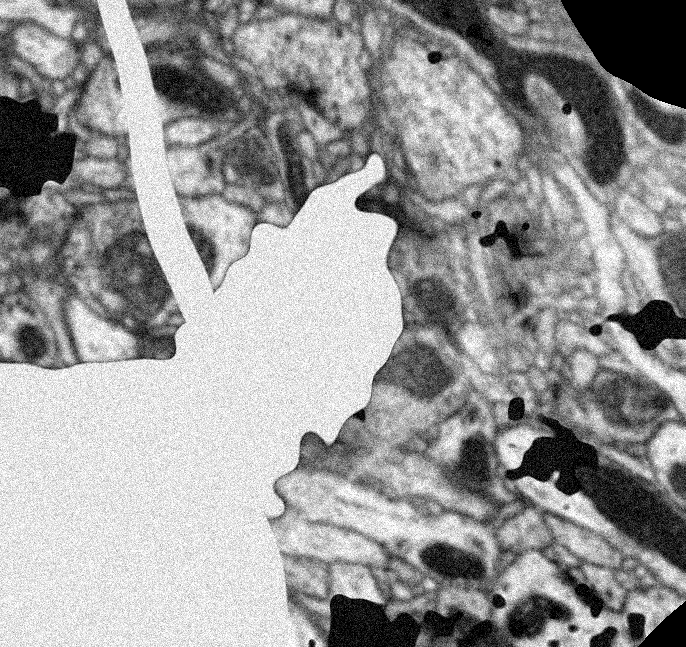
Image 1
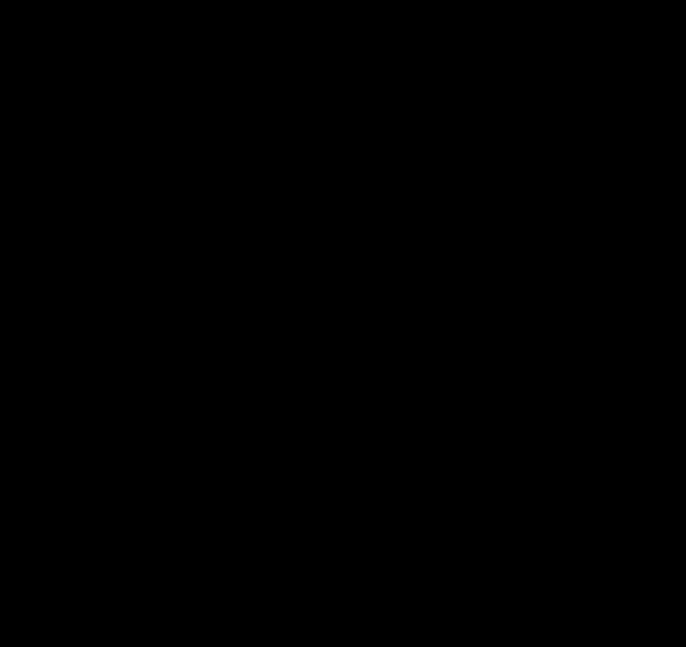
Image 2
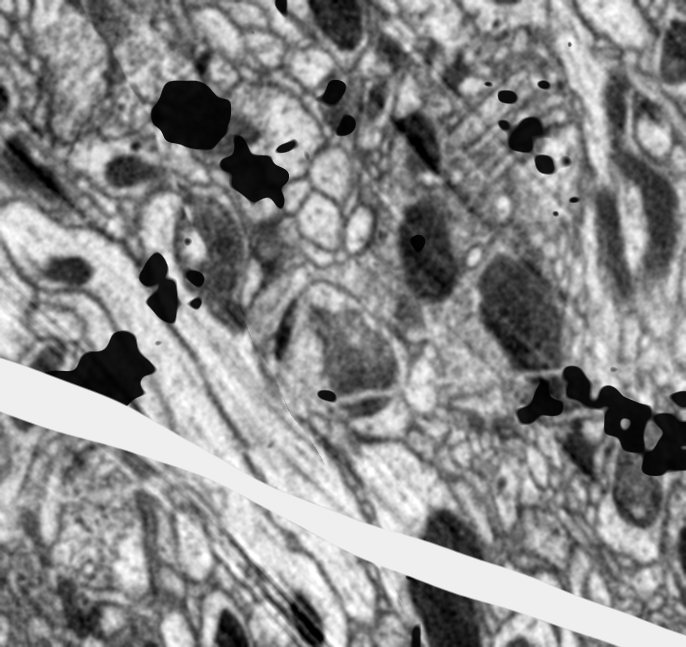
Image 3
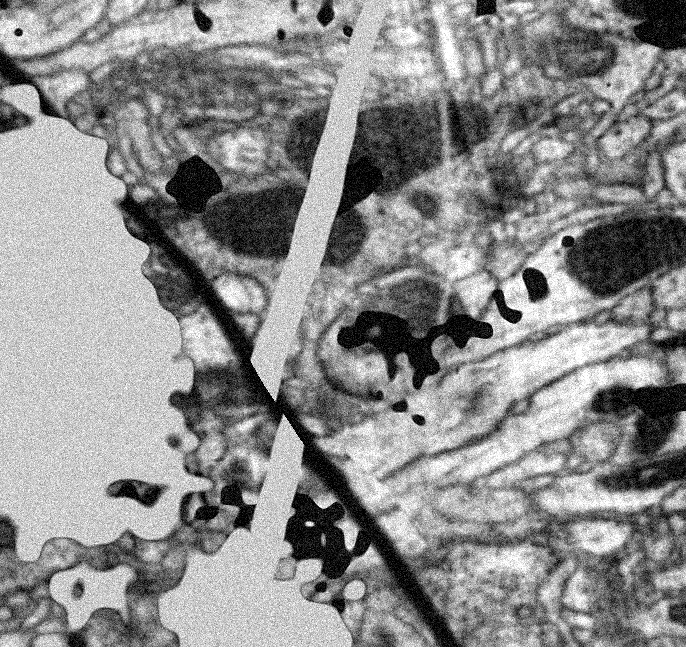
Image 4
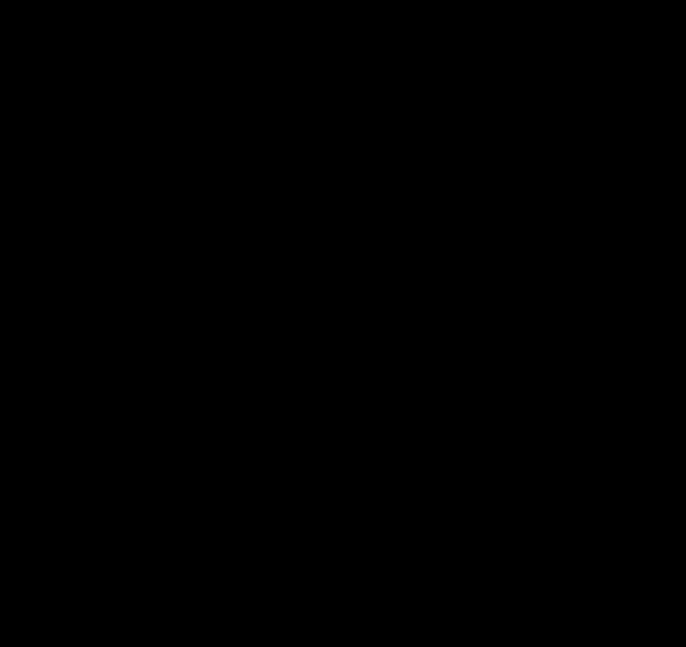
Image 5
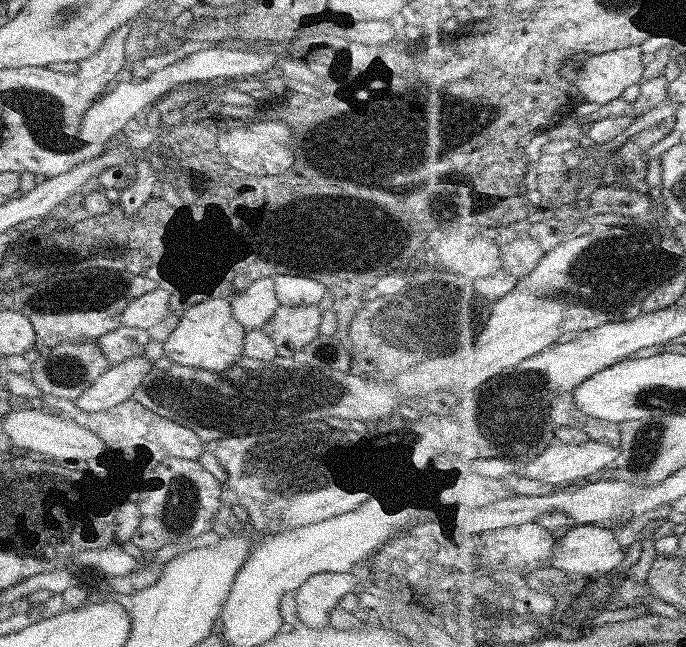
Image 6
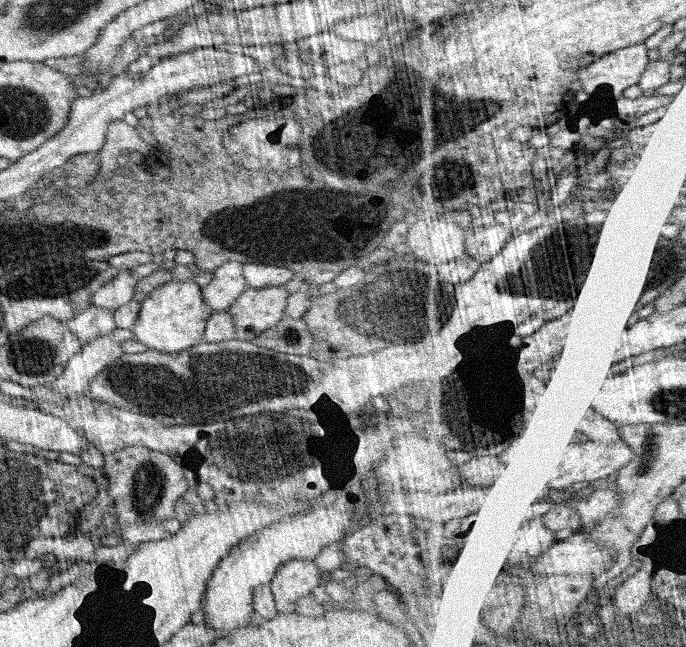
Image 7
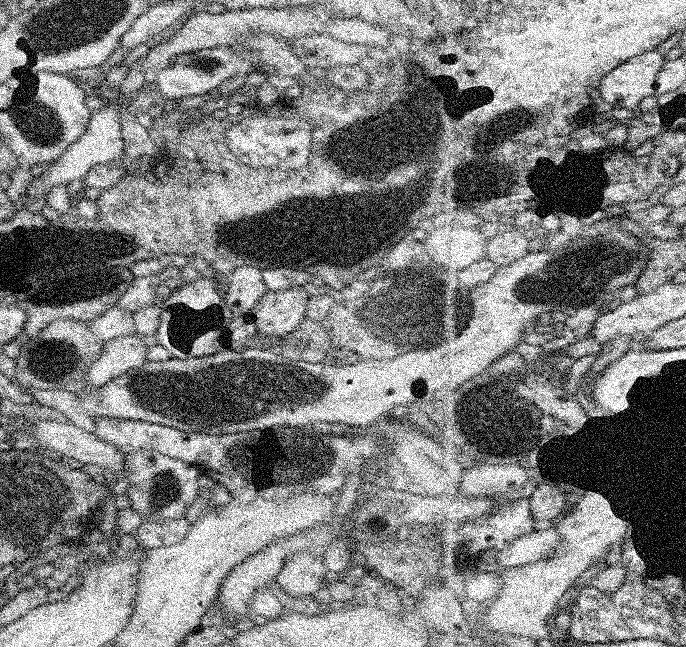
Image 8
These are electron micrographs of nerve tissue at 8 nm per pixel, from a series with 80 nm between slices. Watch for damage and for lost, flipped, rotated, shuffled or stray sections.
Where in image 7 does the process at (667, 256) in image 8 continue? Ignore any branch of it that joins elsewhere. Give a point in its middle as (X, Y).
(684, 289)

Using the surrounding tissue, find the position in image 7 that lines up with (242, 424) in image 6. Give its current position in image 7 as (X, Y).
(204, 411)

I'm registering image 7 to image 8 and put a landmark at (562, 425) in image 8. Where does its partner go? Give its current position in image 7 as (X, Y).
(582, 433)

